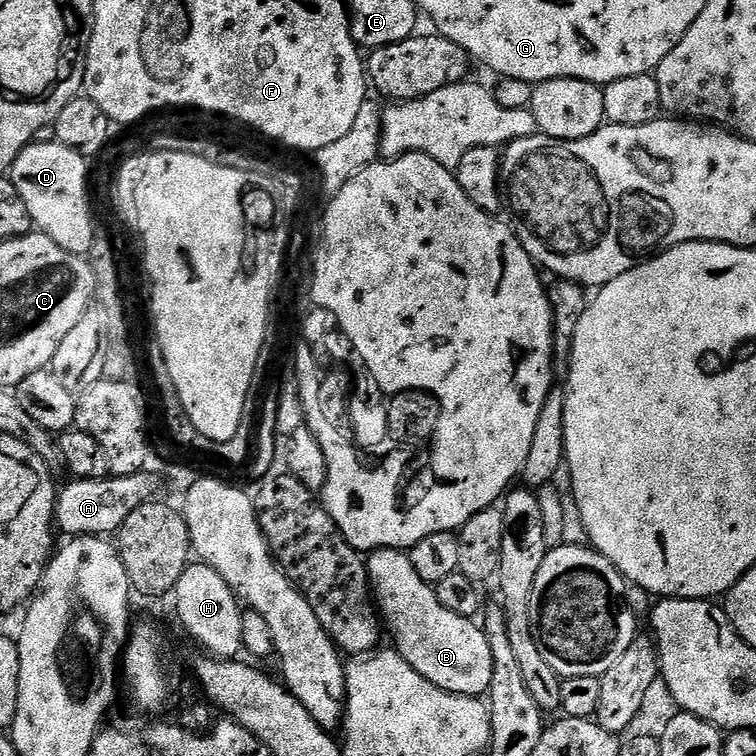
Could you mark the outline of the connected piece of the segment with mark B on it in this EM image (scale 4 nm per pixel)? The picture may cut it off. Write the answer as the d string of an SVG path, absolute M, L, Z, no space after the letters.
M380 548L369 553L367 562L373 597L387 633L389 630L396 642L395 651L432 685L456 696L483 697L492 685L494 674L494 658L490 654L490 642L483 627L476 620L467 620L454 614L454 610L446 610L446 606L438 602L435 587L419 577L409 553L401 549Z

